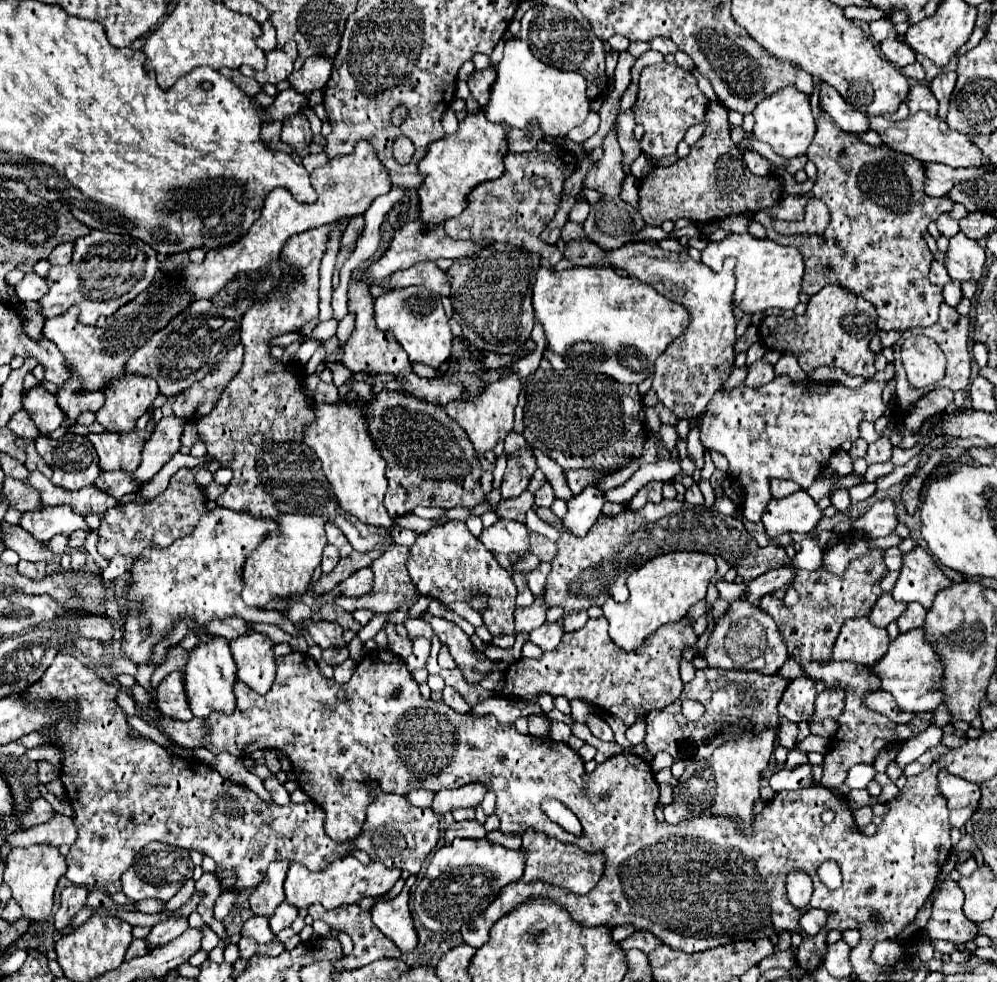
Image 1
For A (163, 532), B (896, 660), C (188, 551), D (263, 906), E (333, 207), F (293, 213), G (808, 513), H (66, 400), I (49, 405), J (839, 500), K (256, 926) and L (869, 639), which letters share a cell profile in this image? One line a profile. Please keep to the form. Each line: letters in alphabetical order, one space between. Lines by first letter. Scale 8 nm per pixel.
A
B
C
D
E F
G
H
I
J
K
L

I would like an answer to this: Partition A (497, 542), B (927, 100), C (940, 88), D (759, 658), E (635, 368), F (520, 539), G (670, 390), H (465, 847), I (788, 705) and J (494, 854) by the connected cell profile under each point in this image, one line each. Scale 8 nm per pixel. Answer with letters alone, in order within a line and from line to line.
A F
B
C
D
E
G
H J
I

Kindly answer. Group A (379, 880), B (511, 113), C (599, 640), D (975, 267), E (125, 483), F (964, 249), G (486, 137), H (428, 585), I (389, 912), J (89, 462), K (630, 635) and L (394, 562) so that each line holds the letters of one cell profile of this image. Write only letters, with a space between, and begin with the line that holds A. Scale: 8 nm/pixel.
A
B
C
D F
E
G
H
I
J
K
L

